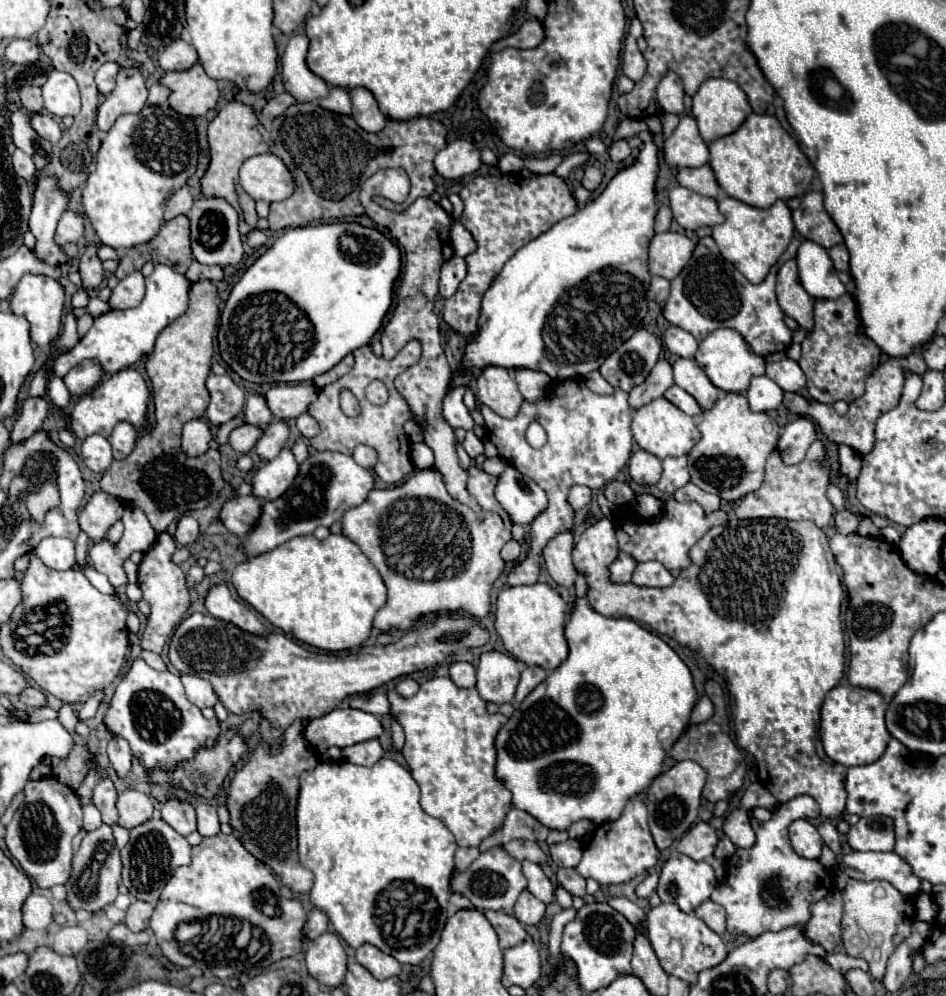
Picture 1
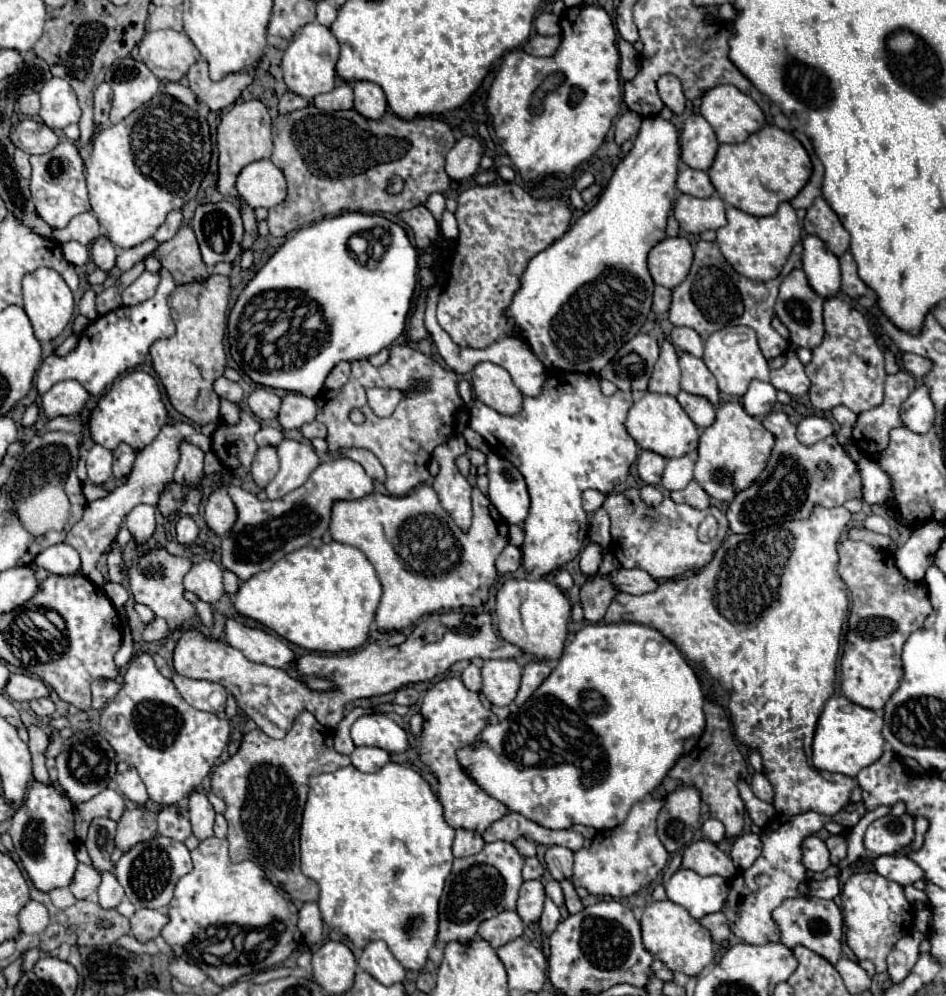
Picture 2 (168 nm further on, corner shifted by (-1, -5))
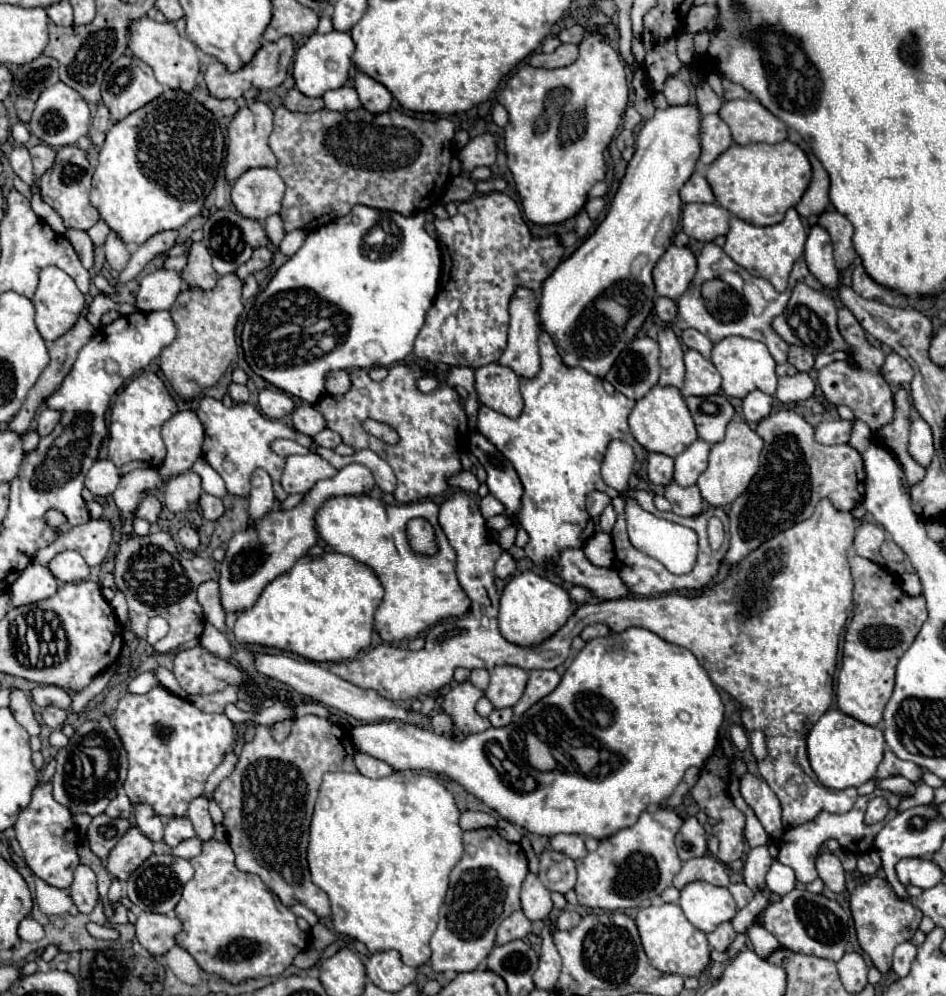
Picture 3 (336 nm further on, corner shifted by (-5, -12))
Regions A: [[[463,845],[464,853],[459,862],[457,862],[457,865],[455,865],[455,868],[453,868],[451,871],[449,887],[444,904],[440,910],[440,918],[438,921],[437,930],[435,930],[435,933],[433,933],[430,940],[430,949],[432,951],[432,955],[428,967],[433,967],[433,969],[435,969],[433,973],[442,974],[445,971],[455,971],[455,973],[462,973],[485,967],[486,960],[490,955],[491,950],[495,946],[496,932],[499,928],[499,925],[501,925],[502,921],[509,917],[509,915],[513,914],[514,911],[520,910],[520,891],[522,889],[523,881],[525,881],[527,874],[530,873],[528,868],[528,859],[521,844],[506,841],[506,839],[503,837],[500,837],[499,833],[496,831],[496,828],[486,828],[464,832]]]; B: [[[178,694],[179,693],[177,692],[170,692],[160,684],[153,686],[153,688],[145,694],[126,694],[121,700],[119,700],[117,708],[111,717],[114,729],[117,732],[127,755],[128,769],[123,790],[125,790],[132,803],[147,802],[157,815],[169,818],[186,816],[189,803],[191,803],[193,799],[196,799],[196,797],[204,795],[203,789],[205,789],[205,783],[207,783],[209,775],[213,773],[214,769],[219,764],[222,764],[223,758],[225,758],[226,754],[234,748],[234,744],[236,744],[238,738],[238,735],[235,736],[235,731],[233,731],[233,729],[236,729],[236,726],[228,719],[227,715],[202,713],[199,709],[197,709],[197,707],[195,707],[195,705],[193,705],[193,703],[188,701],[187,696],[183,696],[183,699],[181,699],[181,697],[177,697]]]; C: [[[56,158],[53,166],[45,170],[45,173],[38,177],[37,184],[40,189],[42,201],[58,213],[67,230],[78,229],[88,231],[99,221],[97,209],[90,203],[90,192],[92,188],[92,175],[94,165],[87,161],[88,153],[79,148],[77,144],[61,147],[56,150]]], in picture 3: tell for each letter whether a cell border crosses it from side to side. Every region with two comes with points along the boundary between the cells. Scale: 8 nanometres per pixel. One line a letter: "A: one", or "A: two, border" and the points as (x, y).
A: one
B: one
C: one

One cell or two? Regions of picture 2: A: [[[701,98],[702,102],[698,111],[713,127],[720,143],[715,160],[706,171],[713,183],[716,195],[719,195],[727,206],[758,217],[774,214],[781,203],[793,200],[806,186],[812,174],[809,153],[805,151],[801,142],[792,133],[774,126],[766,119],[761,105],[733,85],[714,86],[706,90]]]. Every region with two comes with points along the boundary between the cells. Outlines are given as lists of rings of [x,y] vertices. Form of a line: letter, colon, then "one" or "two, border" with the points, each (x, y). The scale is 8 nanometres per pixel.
A: two, border (769, 123), (754, 131), (742, 141), (720, 143)

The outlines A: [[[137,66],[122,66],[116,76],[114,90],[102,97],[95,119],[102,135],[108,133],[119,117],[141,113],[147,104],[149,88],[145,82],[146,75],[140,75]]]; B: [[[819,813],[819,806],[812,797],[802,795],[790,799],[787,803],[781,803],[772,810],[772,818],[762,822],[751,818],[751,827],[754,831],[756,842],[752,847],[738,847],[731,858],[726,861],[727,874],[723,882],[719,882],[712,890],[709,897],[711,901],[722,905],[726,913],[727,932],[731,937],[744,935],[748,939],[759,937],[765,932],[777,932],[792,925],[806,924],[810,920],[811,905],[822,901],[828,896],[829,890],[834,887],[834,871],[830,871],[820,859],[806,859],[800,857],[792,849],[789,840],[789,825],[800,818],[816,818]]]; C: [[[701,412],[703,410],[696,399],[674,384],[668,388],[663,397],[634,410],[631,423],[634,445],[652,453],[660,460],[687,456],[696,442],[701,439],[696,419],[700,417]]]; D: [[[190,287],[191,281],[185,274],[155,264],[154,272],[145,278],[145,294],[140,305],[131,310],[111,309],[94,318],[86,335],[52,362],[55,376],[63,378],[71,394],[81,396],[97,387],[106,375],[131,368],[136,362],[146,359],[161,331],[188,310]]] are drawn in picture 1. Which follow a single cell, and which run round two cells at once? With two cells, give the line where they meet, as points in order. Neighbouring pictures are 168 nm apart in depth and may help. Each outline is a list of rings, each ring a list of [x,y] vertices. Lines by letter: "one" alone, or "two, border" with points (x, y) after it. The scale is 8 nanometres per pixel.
A: one
B: one
C: two, border (663, 397), (679, 408), (695, 418)
D: two, border (106, 374), (95, 359), (83, 359), (63, 378)

